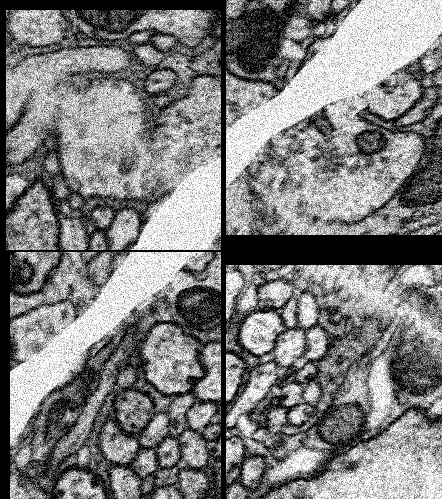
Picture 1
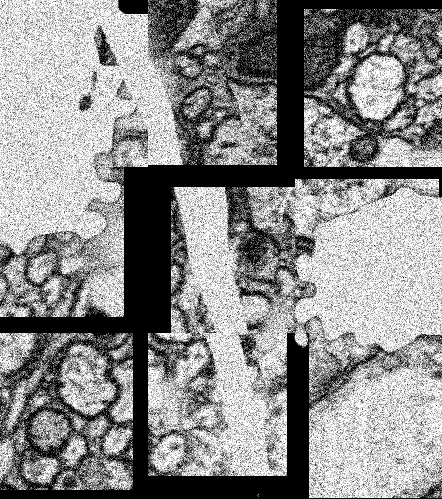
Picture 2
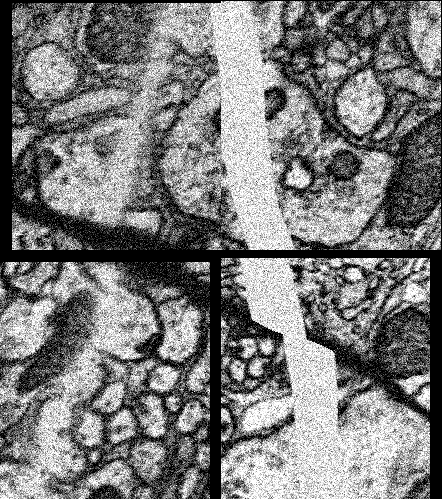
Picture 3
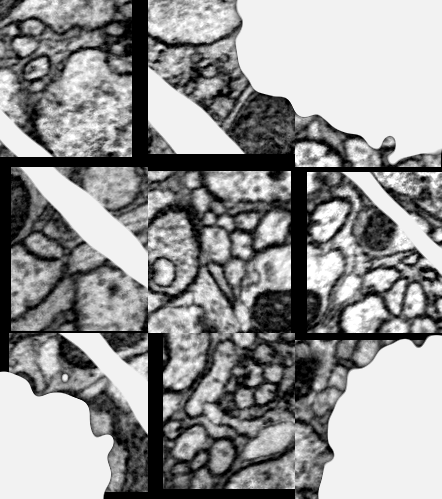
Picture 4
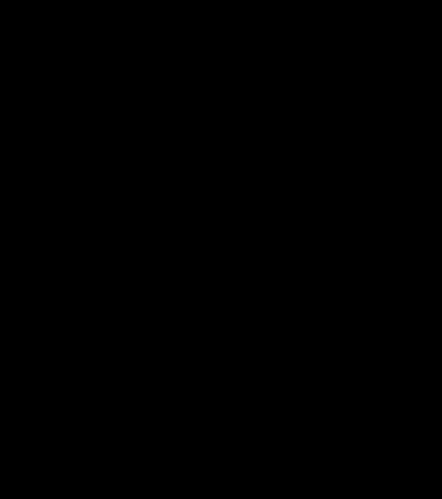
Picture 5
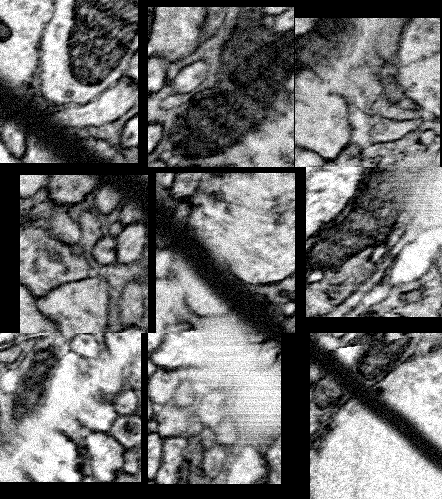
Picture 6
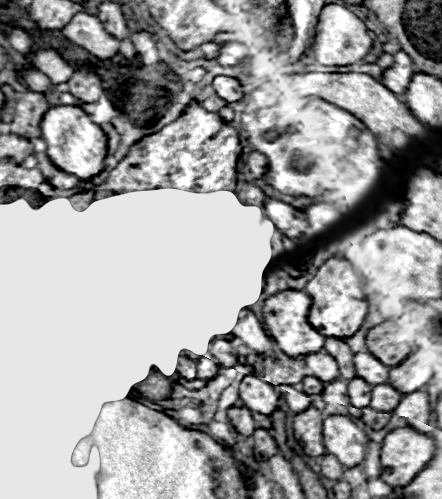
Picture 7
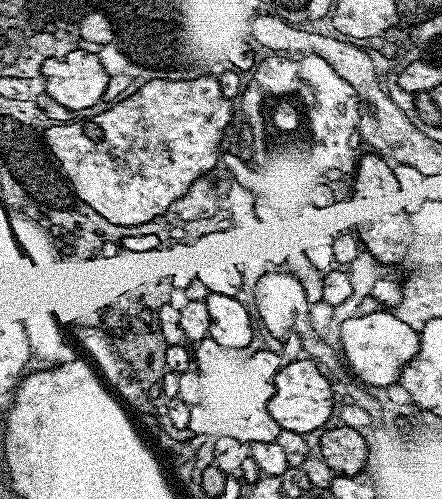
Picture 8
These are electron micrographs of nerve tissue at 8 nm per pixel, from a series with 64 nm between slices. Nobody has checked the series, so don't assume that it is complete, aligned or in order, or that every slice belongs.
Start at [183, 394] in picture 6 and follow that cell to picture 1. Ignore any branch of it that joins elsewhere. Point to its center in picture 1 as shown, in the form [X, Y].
[212, 432]

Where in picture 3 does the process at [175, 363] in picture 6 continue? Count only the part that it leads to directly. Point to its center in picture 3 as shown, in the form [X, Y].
[181, 323]

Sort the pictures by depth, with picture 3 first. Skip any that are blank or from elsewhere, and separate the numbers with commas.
3, 4, 1, 7, 2, 8, 6

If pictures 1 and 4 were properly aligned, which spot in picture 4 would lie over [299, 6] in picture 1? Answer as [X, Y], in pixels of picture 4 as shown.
[343, 354]

